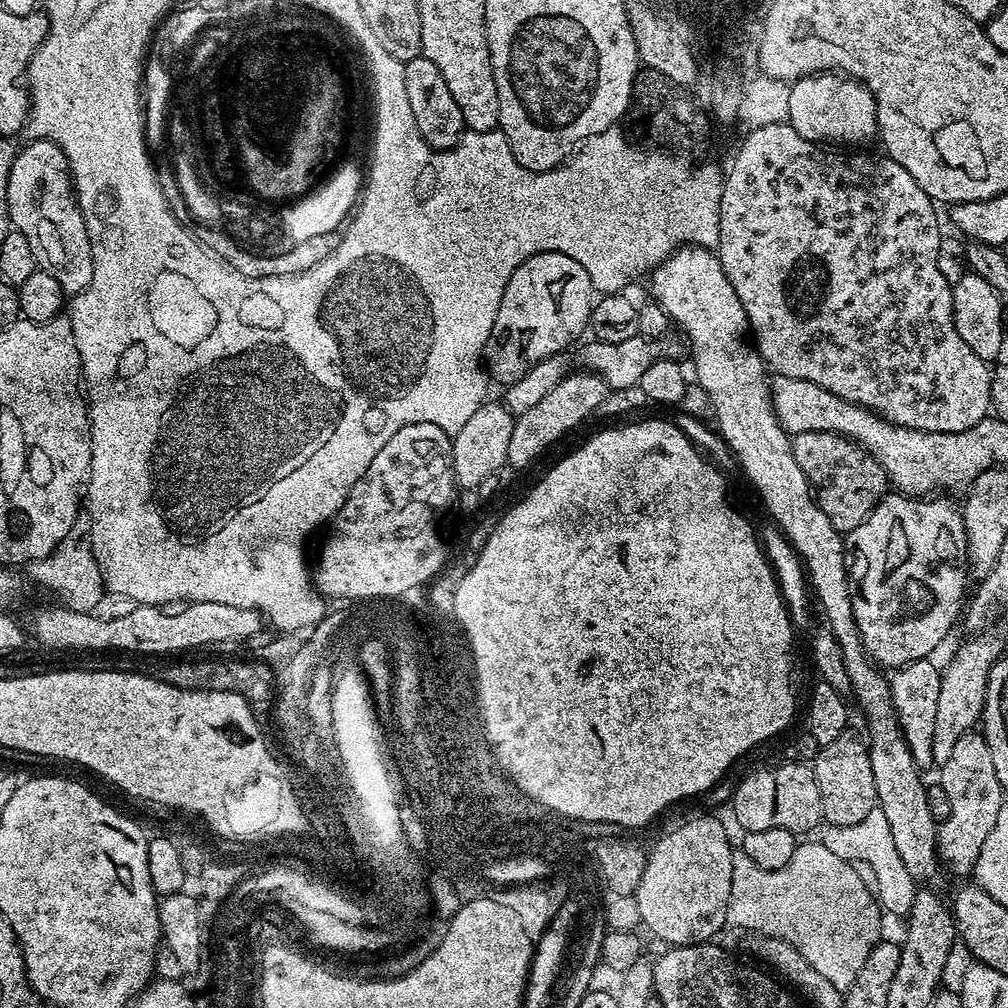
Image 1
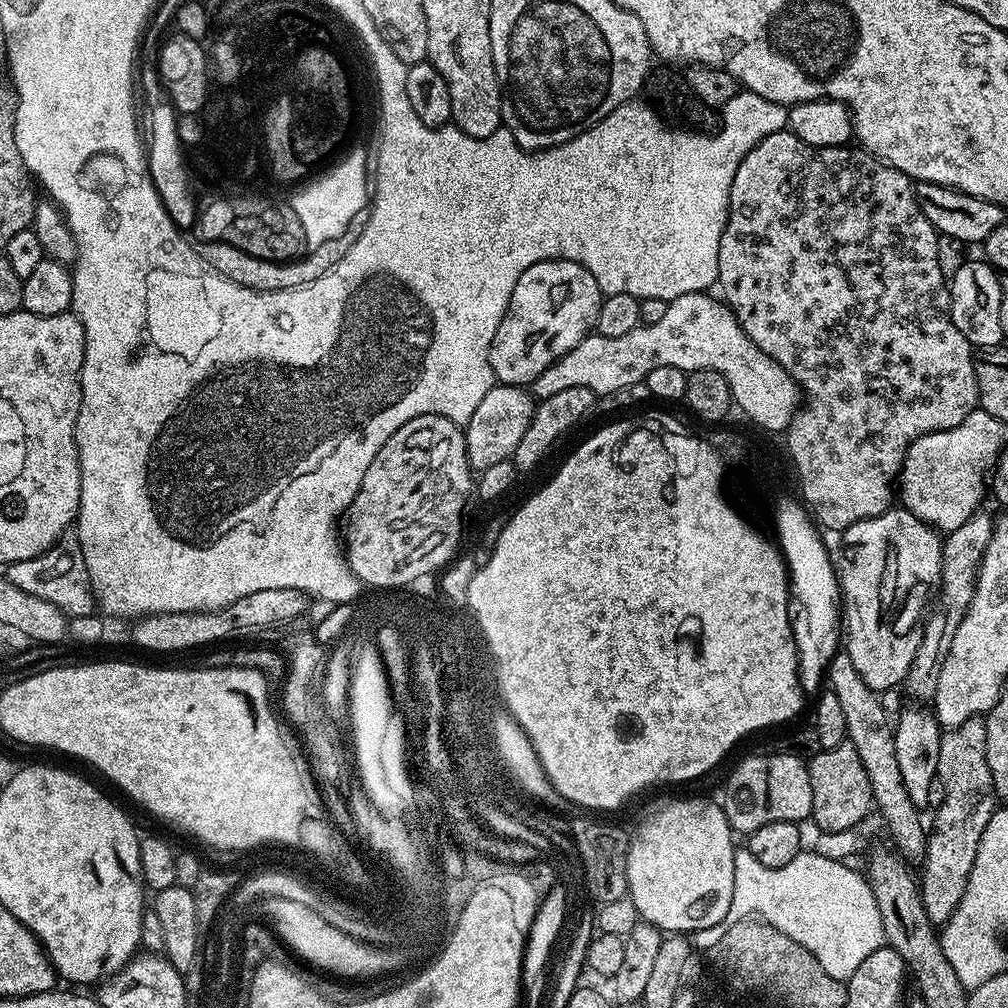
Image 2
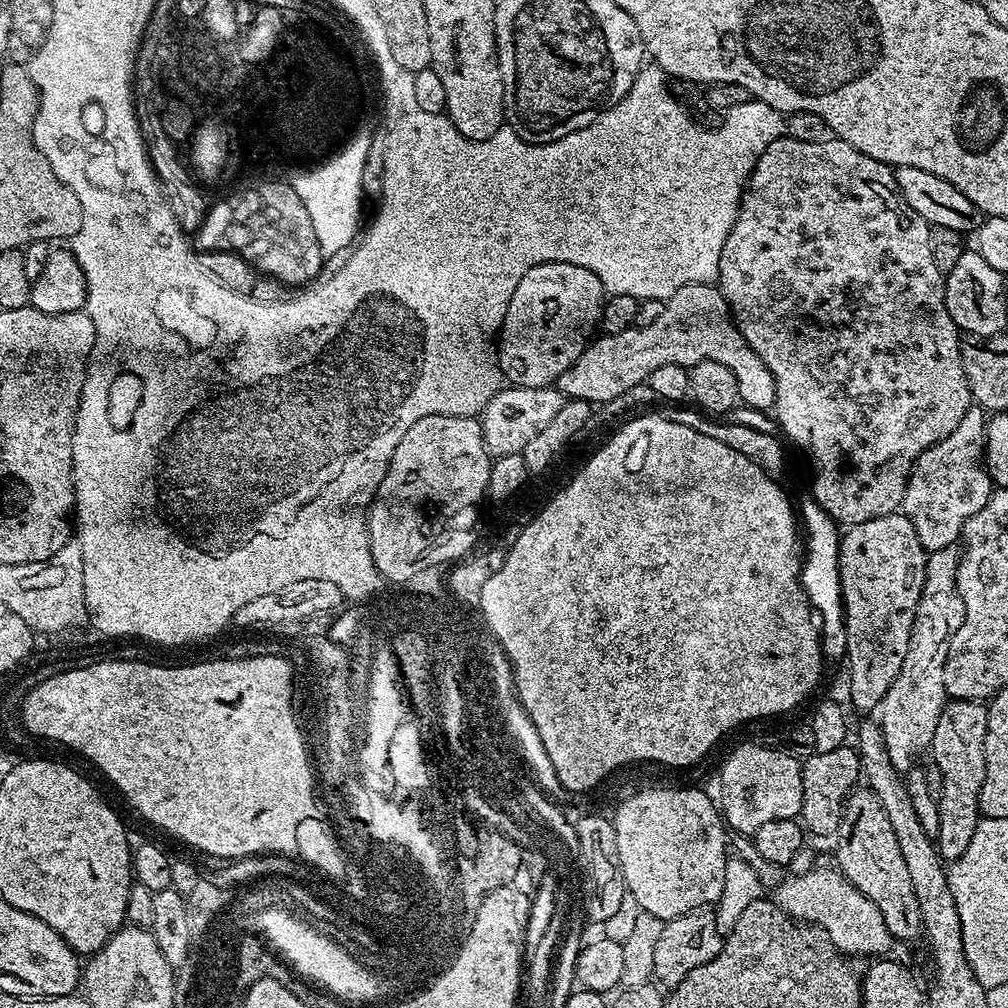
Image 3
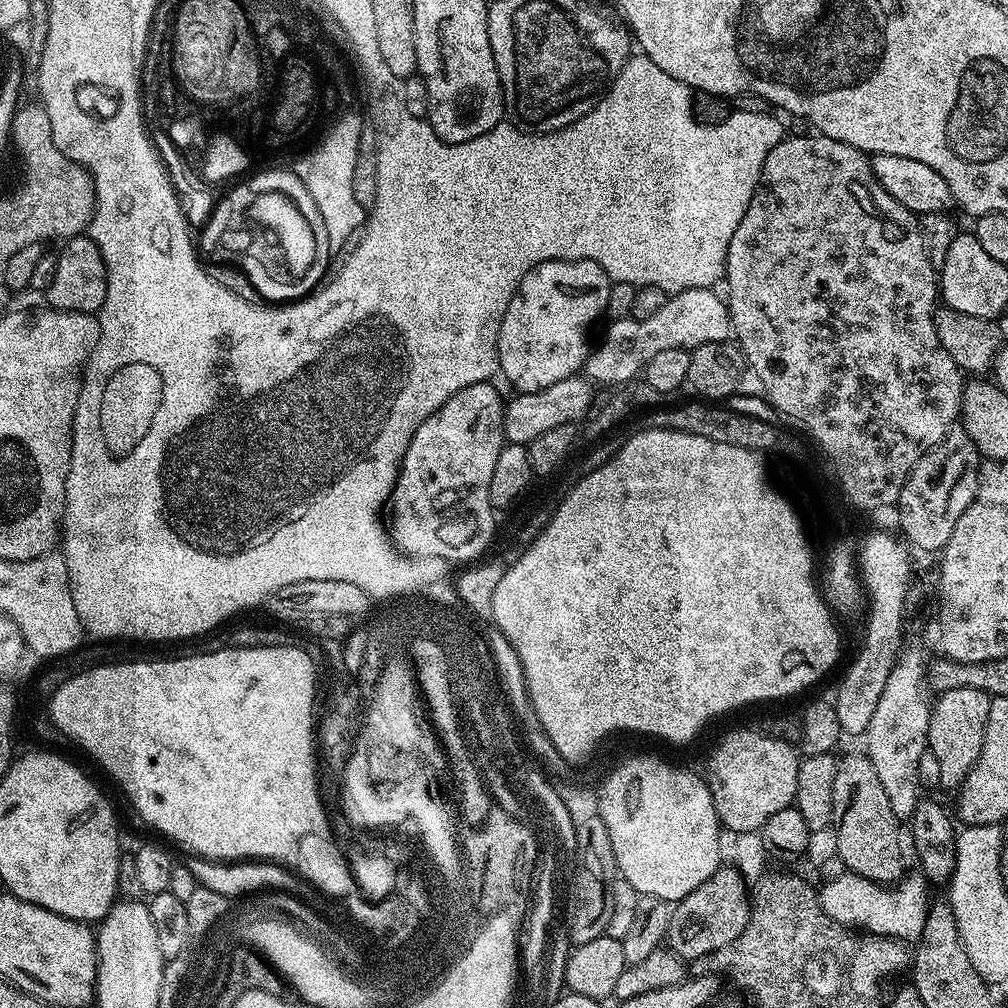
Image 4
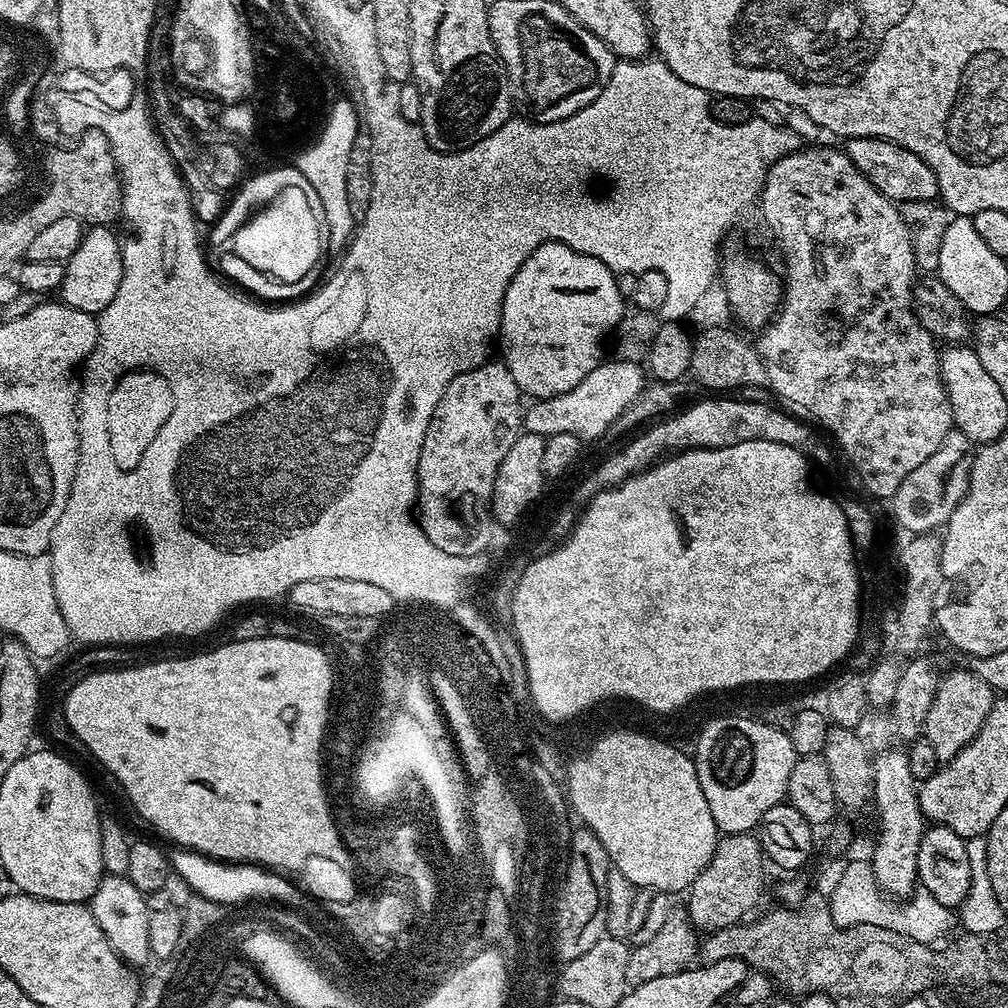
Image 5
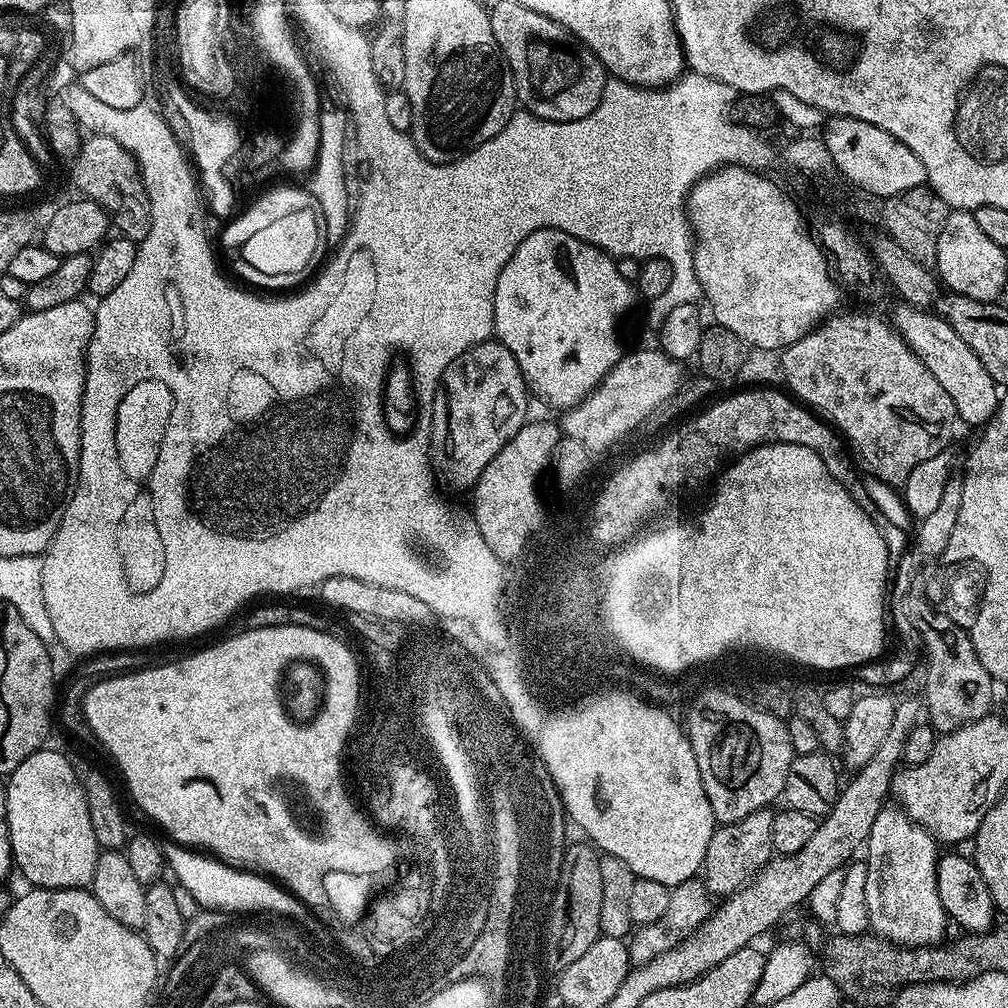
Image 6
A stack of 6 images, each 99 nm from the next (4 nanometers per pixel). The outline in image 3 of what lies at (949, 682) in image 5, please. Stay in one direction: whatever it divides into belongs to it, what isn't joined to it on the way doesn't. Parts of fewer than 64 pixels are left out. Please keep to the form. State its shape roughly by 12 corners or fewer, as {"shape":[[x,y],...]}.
{"shape":[[949,699],[930,745],[942,770],[934,837],[969,845],[986,774],[988,704]]}

